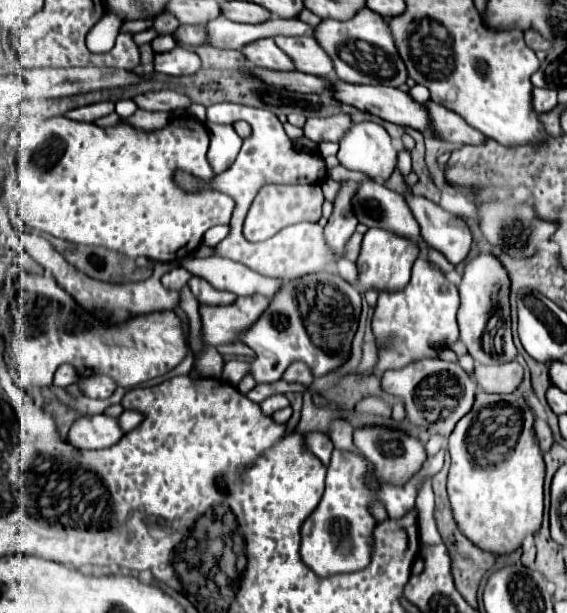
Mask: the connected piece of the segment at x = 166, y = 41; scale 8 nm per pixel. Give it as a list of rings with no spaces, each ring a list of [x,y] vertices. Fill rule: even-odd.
[[[162,34],[162,36],[158,36],[158,38],[152,40],[152,50],[154,50],[156,54],[170,52],[174,46],[176,46],[176,42],[174,42],[174,38],[172,38],[170,34]]]

